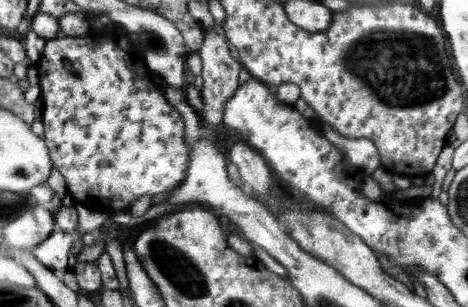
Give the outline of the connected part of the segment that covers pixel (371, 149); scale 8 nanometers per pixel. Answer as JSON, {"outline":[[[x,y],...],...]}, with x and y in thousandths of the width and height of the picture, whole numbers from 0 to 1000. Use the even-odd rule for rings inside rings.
{"outline":[[[677,397],[688,436],[714,472],[720,476],[741,518],[778,560],[778,570],[793,570],[814,541],[810,489],[803,472],[784,450],[739,450],[726,443],[703,404]]]}

